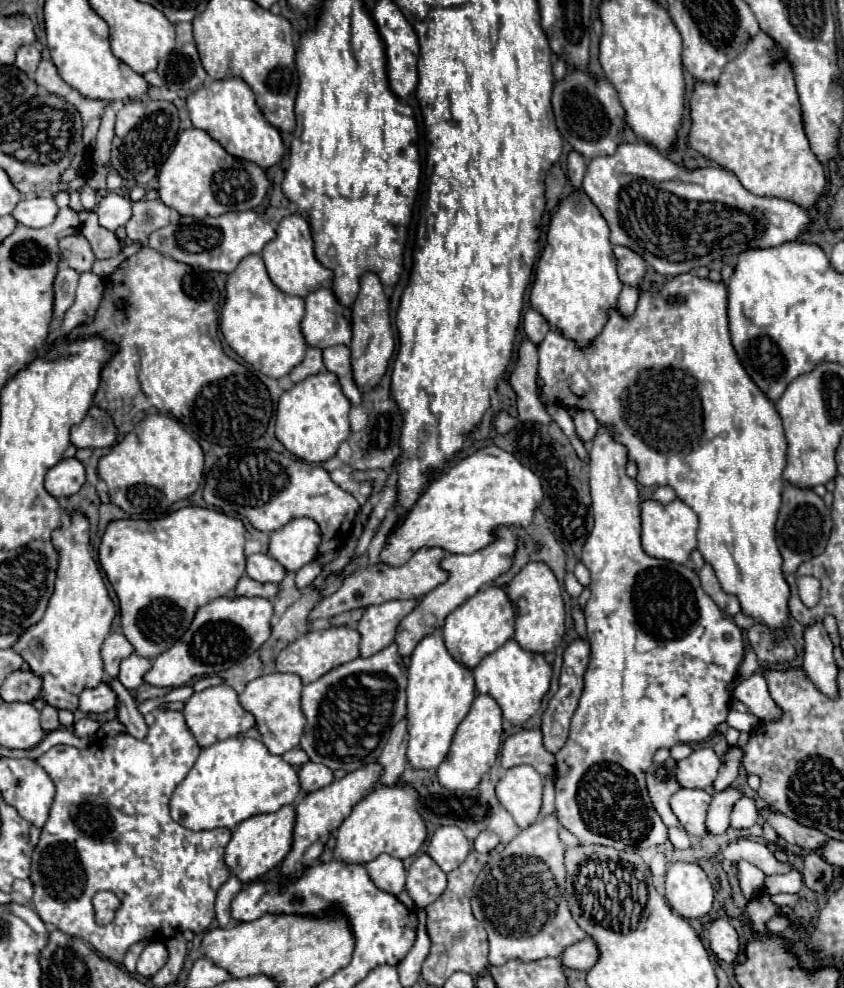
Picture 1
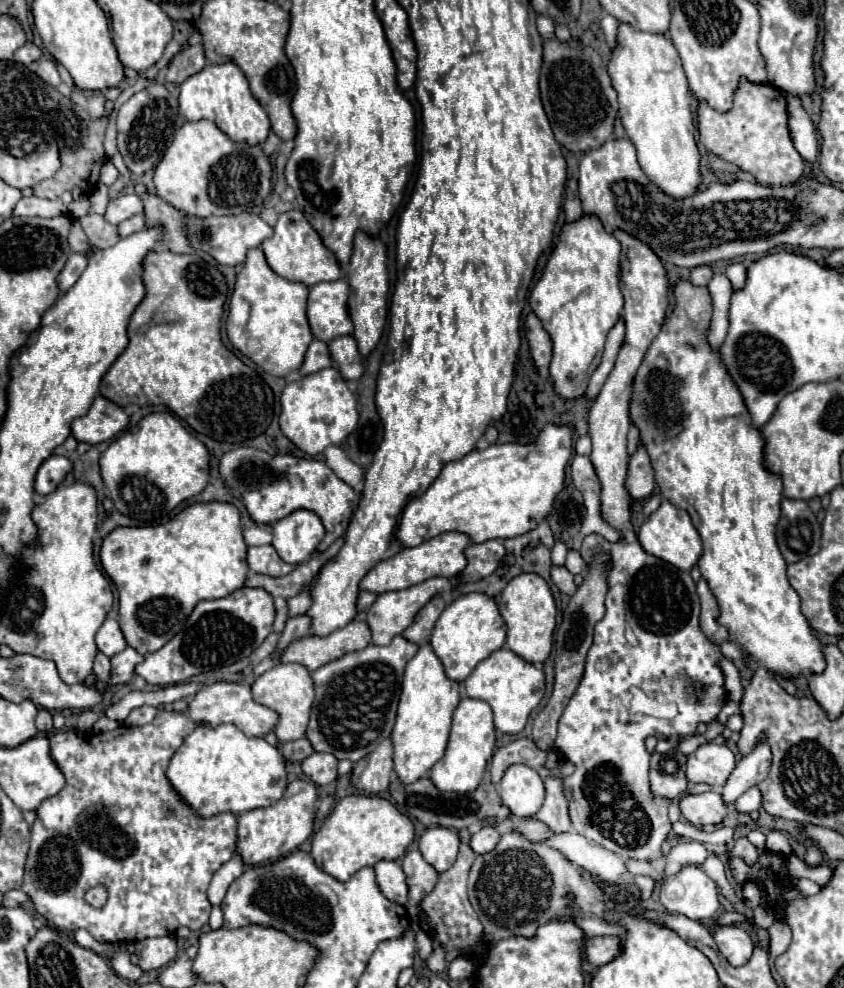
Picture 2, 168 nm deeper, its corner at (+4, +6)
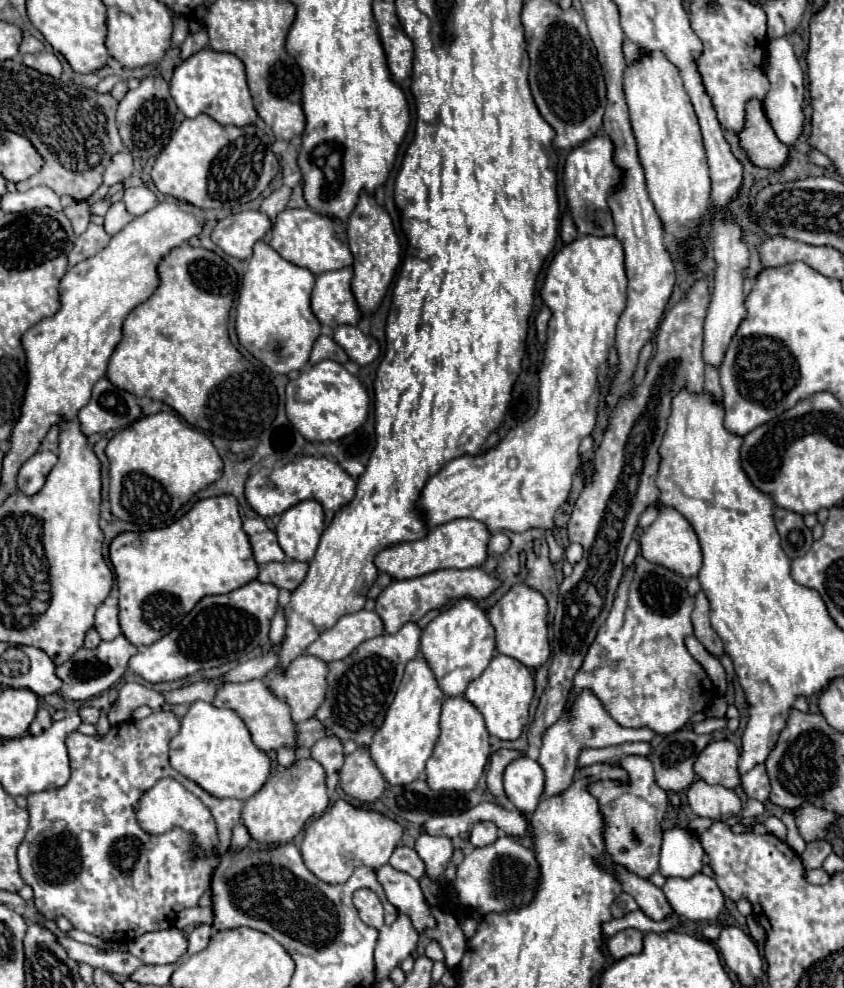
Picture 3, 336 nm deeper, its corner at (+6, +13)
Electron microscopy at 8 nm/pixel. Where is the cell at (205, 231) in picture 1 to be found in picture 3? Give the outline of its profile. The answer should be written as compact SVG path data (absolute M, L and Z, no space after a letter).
M242 212L238 216L220 220L216 230L212 232L212 242L220 246L226 254L238 260L246 260L252 256L254 244L264 238L270 226L272 222L264 212Z

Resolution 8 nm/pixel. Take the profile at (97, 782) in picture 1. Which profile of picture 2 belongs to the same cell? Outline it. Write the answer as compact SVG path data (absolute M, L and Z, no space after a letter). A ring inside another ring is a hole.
M160 709L156 713L156 719L144 727L124 727L120 725L114 731L104 731L98 735L90 735L86 737L78 737L74 735L74 731L58 731L50 737L50 757L52 761L56 761L58 769L64 771L66 777L66 787L46 799L38 809L36 809L36 821L32 825L32 839L30 839L30 851L28 851L28 859L26 859L26 879L22 885L22 891L32 899L36 911L50 923L56 925L56 929L66 929L66 931L76 931L76 929L86 929L94 939L98 941L108 941L108 943L118 943L118 941L140 941L146 937L162 937L162 935L174 935L178 927L188 927L188 929L202 929L208 925L208 917L210 917L210 901L206 897L206 889L208 883L214 875L214 871L218 871L226 861L230 861L230 857L234 855L236 849L236 815L232 813L220 813L214 815L210 819L202 819L198 815L194 815L194 811L190 807L186 807L178 795L172 791L170 783L166 781L166 769L168 763L172 759L172 755L178 751L180 743L184 743L184 739L196 729L196 725L184 715L184 713L176 713L176 711L164 711ZM94 885L104 885L108 889L108 903L102 909L94 909L84 901L84 893L88 887Z

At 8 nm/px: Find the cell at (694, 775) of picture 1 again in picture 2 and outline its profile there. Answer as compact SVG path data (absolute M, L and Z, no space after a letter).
M704 743L686 761L686 779L690 783L708 783L722 787L734 769L734 753L726 745Z

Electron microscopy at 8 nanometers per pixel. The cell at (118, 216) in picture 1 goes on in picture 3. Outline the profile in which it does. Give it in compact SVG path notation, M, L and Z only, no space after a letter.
M140 186L140 188L128 188L124 192L124 204L130 214L140 216L140 214L152 210L158 204L158 200L152 190L148 190L146 186Z

